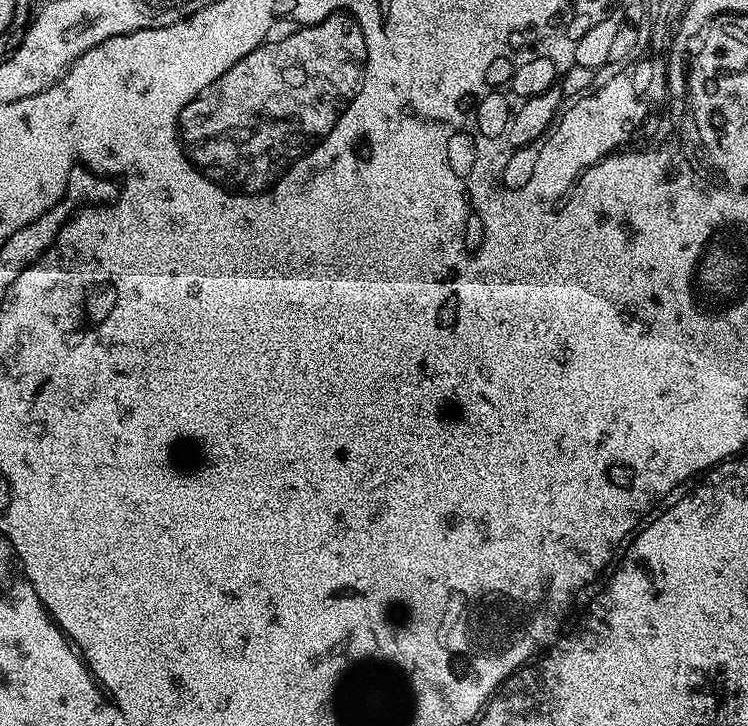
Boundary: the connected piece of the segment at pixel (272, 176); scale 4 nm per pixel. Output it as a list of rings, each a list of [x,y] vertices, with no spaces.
[[[344,4],[328,8],[316,20],[292,20],[292,16],[284,16],[284,8],[272,12],[268,32],[248,48],[247,54],[234,57],[220,76],[212,76],[204,88],[196,88],[180,104],[180,112],[172,116],[172,136],[176,136],[176,148],[180,148],[184,164],[200,180],[220,188],[224,196],[240,196],[240,200],[276,196],[276,188],[296,172],[296,164],[304,164],[316,148],[328,144],[328,136],[340,128],[340,120],[348,116],[348,108],[360,100],[360,92],[368,84],[368,68],[364,64],[372,64],[372,60],[362,60],[358,66],[358,36],[363,41],[368,32],[358,32],[359,25],[360,16],[354,16],[352,8],[344,8]]]

